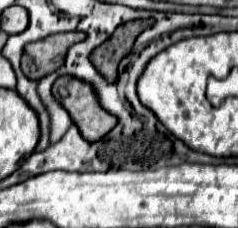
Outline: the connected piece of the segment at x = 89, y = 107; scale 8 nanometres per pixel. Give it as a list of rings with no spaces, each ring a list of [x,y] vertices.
[[[63,76],[55,88],[57,88],[55,90],[57,98],[71,114],[83,138],[91,142],[101,140],[111,128],[117,126],[117,118],[113,114],[107,114],[107,110],[99,106],[99,98],[91,84],[79,78]]]

